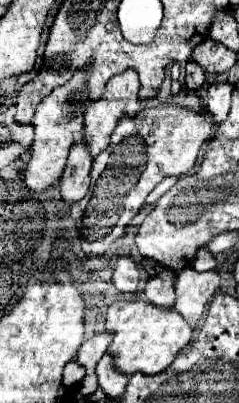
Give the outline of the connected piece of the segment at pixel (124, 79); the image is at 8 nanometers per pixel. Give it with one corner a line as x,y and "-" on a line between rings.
132,70
122,72
122,74
114,76
114,78
106,84
104,96
102,96
98,102
92,102
92,104
86,108
86,112
84,112
84,144
88,146
88,150
93,158
108,148
108,144
110,144
110,134
112,134
112,130
116,128
116,124
118,124
118,120
120,120
122,116
134,118
134,116
142,110
142,102
136,98
138,88
140,88
140,82
138,82
136,72
132,72

